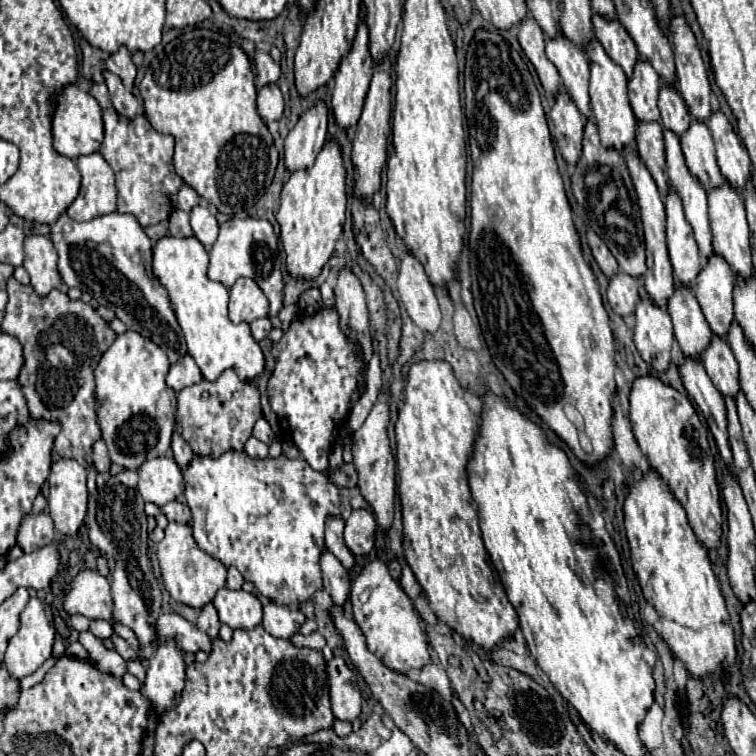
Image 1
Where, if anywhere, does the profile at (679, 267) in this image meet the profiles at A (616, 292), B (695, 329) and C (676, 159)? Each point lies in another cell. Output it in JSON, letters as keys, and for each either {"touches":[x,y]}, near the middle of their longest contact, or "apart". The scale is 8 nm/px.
{"A":"apart","B":{"touches":[683,283]},"C":{"touches":[688,221]}}

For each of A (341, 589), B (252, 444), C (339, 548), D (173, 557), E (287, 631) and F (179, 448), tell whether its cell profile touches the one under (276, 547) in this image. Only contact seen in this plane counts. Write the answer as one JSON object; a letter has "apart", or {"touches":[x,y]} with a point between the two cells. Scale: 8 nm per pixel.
{"A":{"touches":[320,568]},"B":{"touches":[253,456]},"C":{"touches":[324,527]},"D":{"touches":[205,550]},"E":{"touches":[282,604]},"F":{"touches":[188,461]}}

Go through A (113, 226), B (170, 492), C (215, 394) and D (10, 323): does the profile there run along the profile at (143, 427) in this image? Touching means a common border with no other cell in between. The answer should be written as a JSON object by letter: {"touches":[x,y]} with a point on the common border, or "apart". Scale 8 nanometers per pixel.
{"A":{"touches":[152,342]},"B":{"touches":[151,459]},"C":{"touches":[175,411]},"D":{"touches":[95,386]}}

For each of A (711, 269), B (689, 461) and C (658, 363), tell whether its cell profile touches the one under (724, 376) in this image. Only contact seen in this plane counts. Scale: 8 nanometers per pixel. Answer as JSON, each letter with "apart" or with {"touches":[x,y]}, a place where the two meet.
{"A":{"touches":[719,335]},"B":"apart","C":"apart"}

